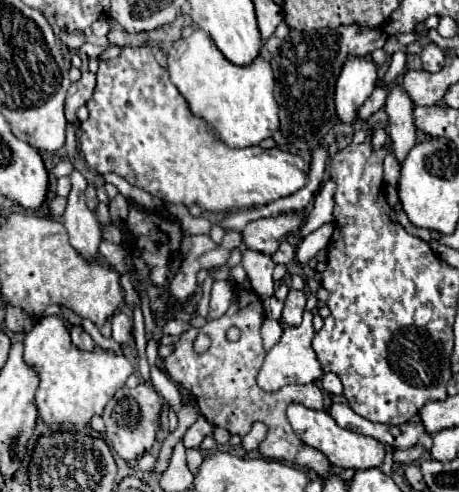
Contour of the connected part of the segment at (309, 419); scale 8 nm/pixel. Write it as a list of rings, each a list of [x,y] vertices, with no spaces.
[[[290,403],[288,405],[288,421],[290,421],[294,433],[306,445],[322,451],[334,467],[340,467],[340,469],[370,469],[370,467],[380,467],[382,461],[384,461],[384,445],[380,441],[376,441],[374,437],[354,433],[350,429],[338,427],[336,421],[322,409],[316,411],[316,409],[308,409],[300,403]]]

